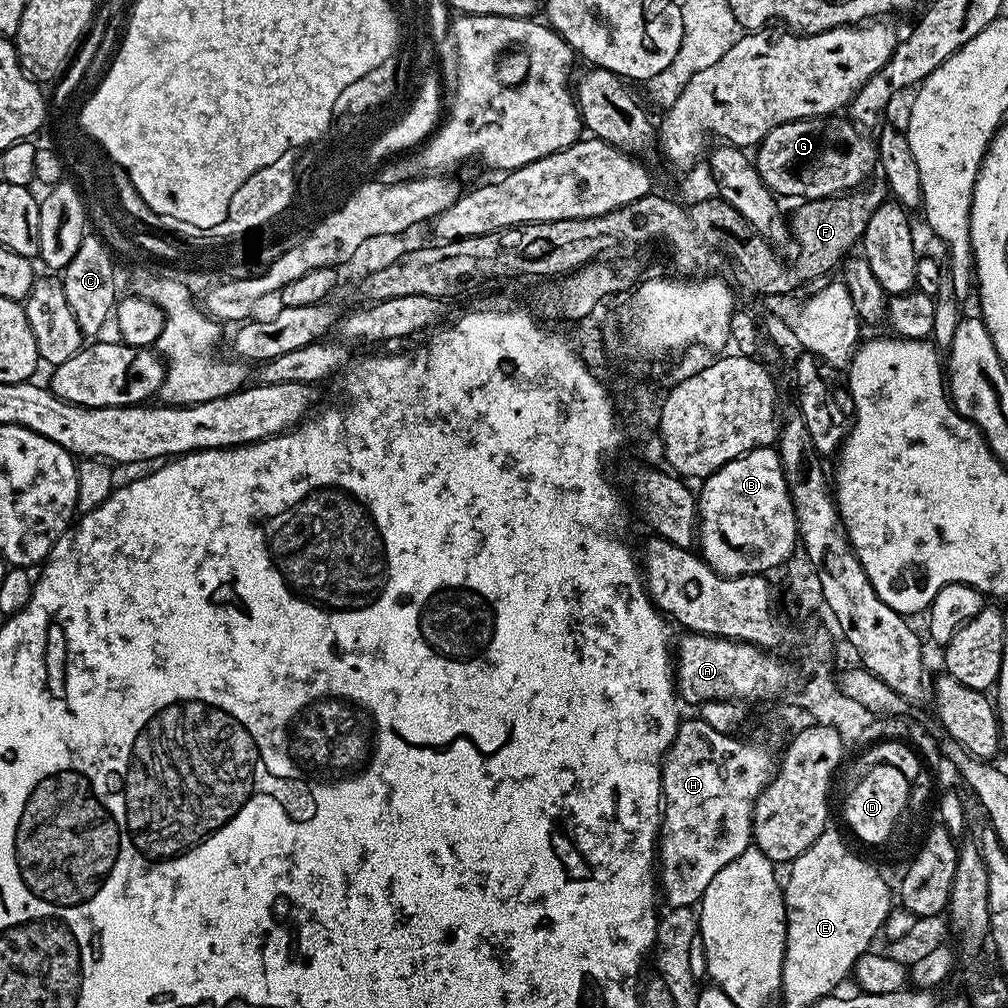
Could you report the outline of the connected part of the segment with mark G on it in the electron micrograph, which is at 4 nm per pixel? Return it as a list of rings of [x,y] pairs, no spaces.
[[[839,115],[822,116],[806,120],[791,120],[782,126],[774,126],[770,134],[755,149],[754,163],[762,182],[777,197],[800,196],[801,201],[824,199],[851,192],[873,175],[878,164],[876,145],[863,136],[861,129],[851,119],[839,120]]]

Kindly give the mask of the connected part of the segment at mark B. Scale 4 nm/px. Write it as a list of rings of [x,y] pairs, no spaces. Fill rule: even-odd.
[[[775,447],[750,450],[703,477],[701,484],[698,552],[715,572],[723,576],[759,576],[792,560],[800,531]]]

